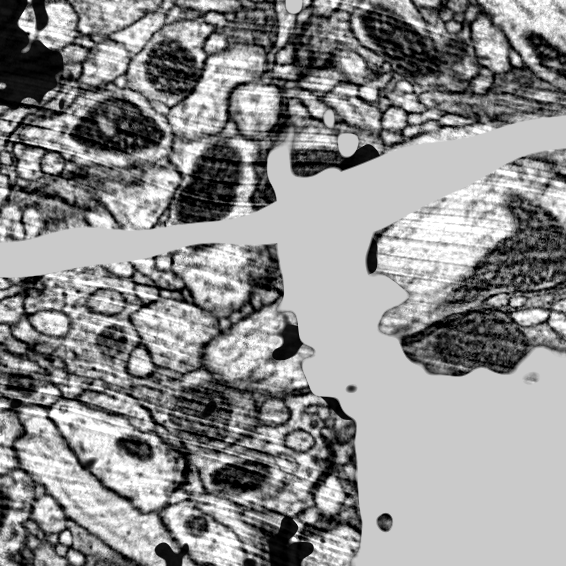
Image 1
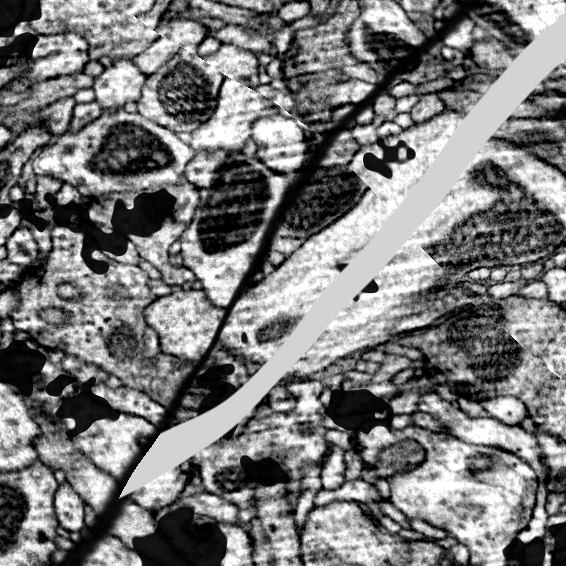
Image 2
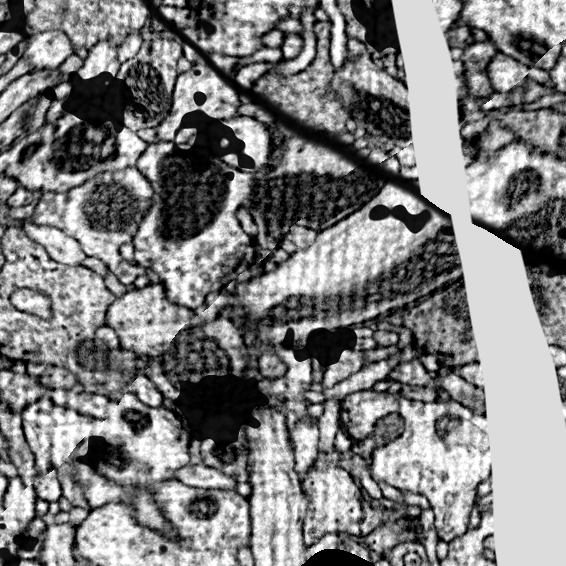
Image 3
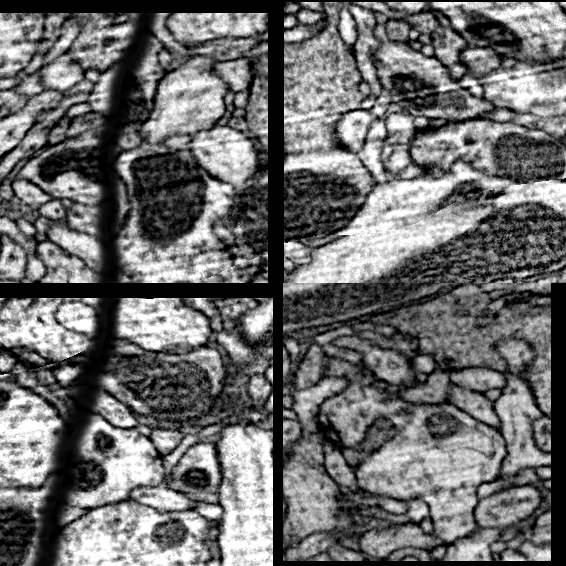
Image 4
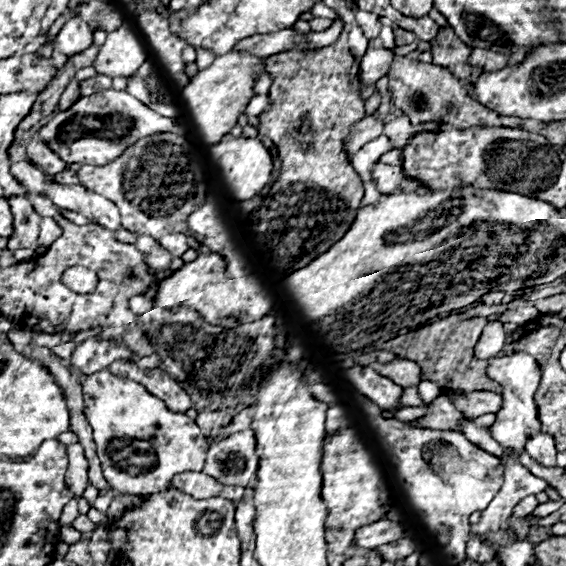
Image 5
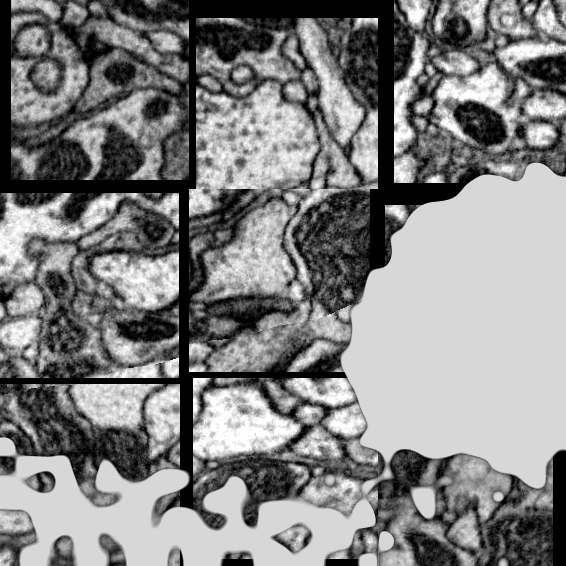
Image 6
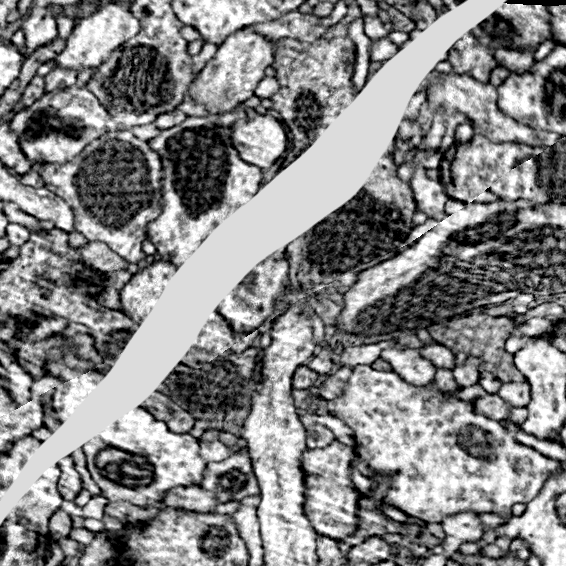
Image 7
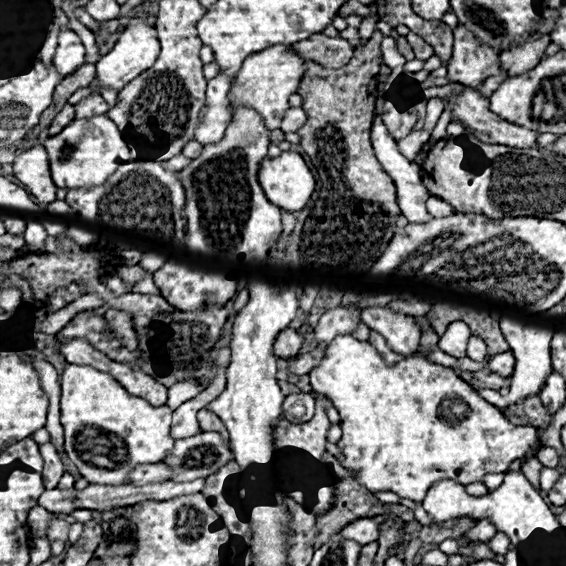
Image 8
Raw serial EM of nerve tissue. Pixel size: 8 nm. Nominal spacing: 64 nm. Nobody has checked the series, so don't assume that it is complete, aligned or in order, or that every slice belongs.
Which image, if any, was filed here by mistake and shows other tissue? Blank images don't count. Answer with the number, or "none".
6

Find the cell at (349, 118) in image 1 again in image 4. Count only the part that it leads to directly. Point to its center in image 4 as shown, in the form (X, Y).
(351, 131)

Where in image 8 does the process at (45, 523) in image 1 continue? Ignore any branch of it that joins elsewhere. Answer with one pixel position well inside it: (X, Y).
(53, 470)

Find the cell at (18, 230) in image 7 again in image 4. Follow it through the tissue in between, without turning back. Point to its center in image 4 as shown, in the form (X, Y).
(36, 268)

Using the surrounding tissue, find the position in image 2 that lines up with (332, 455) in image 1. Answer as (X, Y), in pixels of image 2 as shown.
(337, 441)

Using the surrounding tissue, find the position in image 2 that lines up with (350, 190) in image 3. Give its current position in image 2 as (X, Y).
(330, 201)

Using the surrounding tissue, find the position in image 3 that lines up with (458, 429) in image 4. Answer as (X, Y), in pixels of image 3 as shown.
(459, 424)

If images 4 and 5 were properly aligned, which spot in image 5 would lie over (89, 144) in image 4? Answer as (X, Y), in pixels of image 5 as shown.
(97, 110)

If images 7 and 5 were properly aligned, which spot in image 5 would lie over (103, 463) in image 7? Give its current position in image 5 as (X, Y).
(108, 449)

